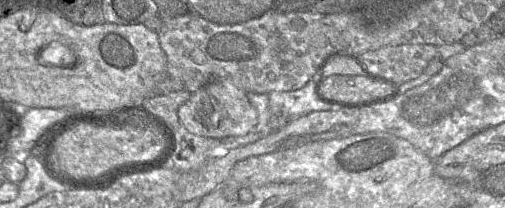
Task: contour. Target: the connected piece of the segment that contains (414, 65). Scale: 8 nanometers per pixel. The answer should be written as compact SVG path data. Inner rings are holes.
M401 44L386 46L360 54L360 61L369 72L385 81L403 84L420 76L430 62L438 56L438 46L432 44Z

